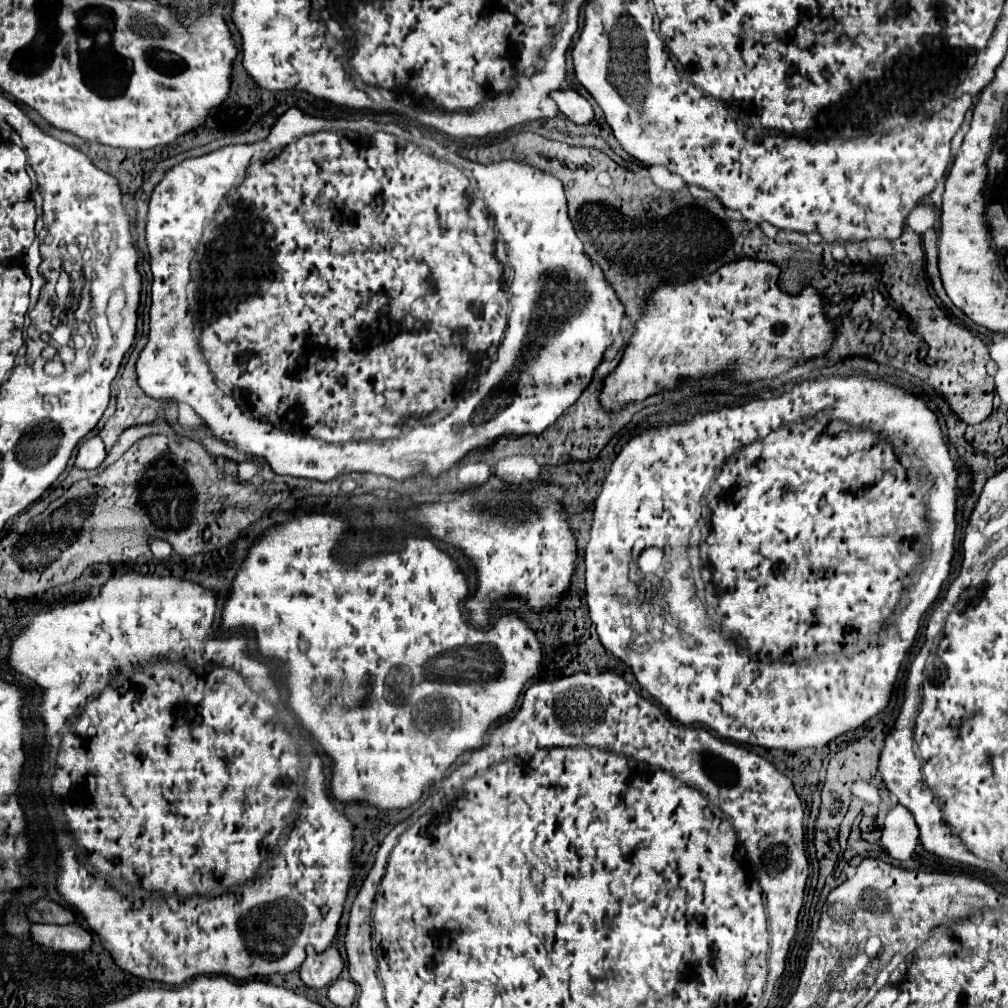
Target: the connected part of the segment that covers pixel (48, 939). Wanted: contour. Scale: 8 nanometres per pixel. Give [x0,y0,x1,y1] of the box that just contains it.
[31,924,93,952]

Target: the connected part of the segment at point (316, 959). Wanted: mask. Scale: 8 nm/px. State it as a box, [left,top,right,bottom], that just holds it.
[299,946,343,988]

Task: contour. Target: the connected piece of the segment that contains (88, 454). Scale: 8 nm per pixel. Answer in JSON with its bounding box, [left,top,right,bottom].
[75,436,105,470]

